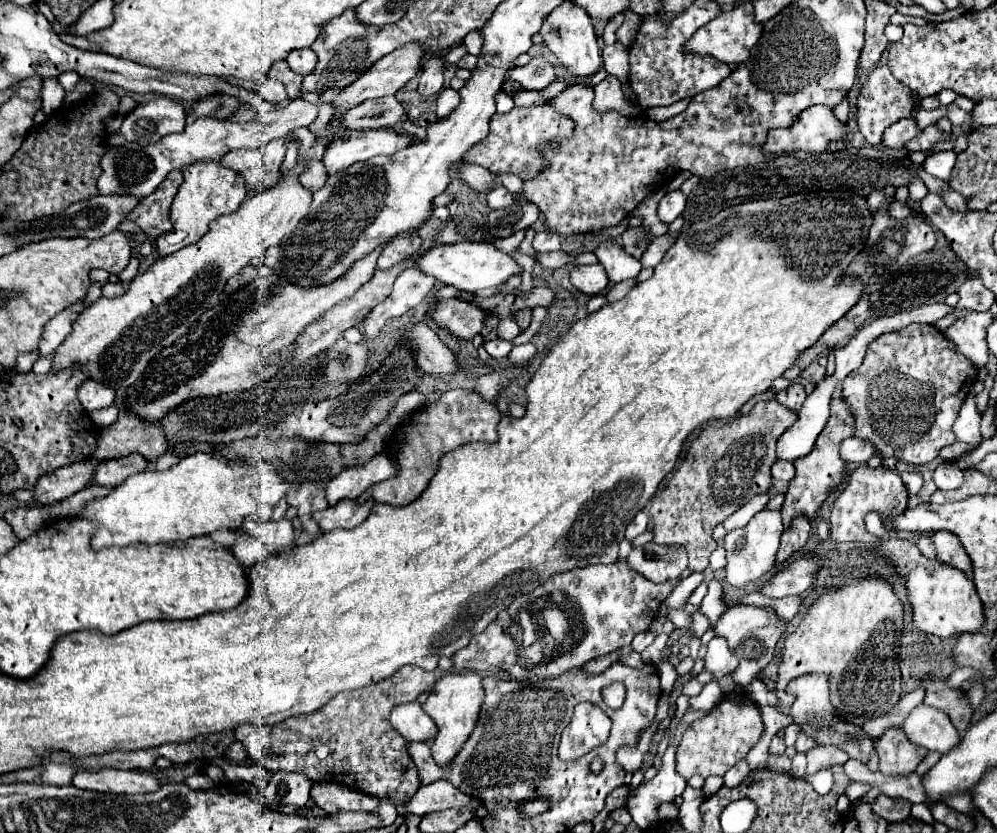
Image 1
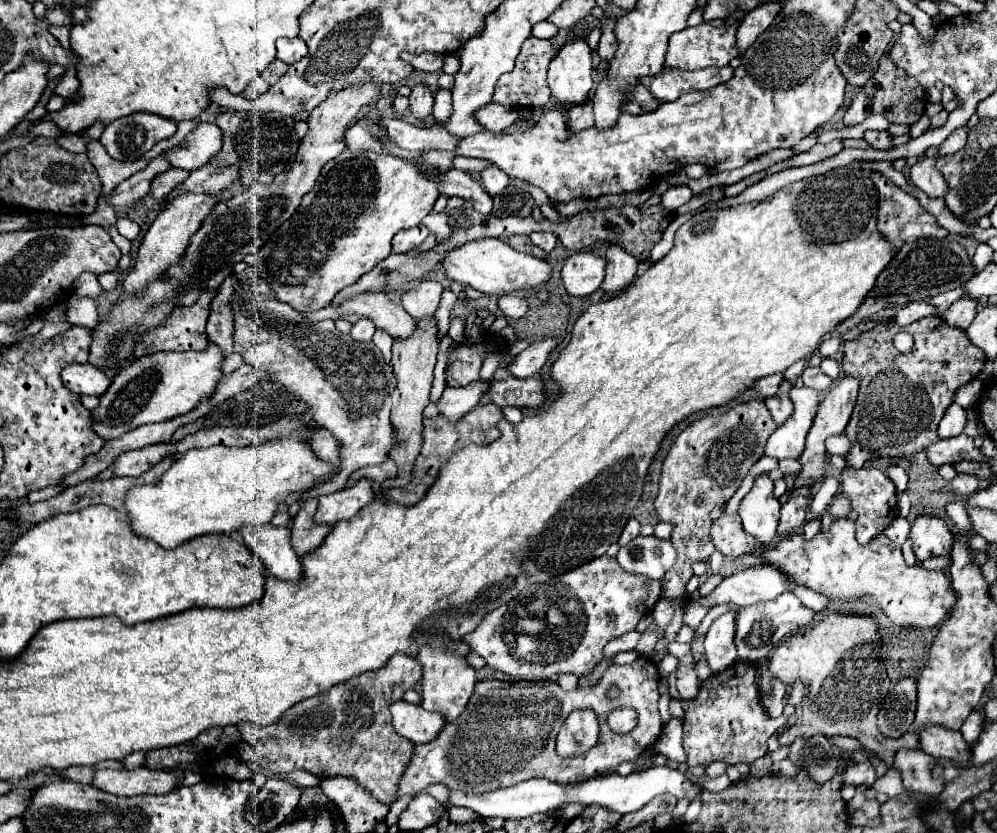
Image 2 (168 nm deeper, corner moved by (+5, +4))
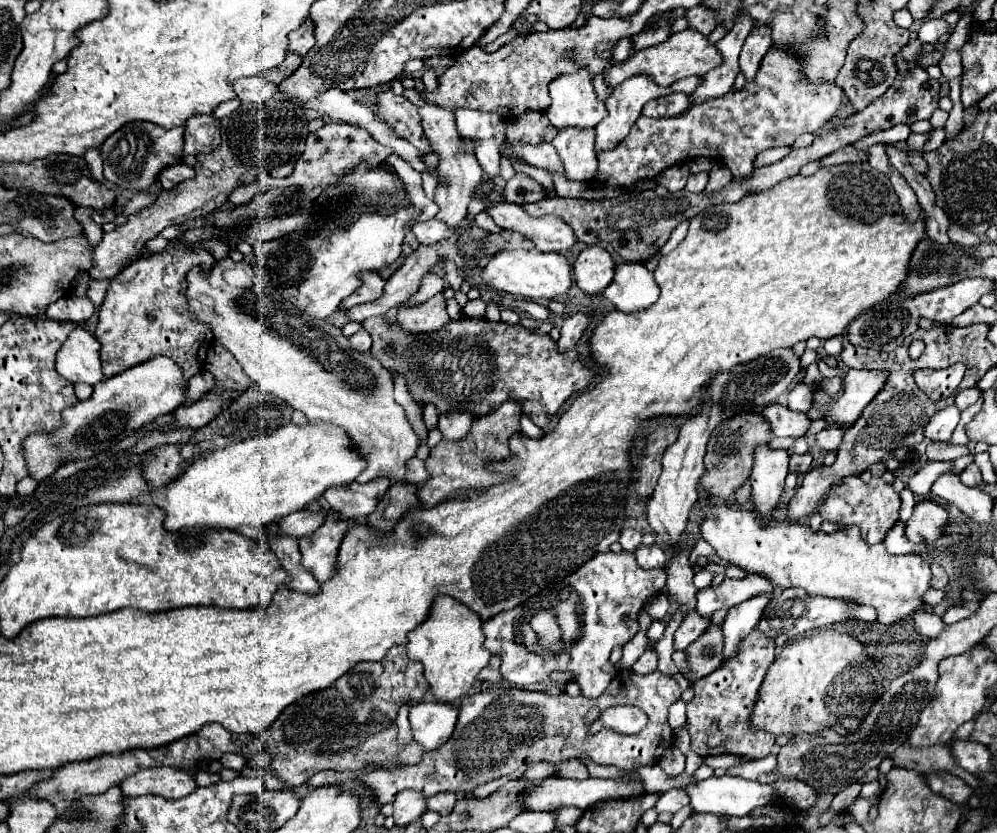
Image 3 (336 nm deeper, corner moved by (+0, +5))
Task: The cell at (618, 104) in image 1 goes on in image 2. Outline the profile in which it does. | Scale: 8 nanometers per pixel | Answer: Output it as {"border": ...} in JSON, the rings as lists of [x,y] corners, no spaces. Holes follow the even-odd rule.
{"border":[[[585,103],[585,105],[577,105],[571,107],[567,111],[567,127],[571,127],[571,131],[583,131],[593,127],[593,103]]]}

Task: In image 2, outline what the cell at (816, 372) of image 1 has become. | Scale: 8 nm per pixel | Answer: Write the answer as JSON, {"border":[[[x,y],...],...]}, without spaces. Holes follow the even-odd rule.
{"border":[[[805,367],[805,371],[801,373],[801,379],[807,387],[811,387],[815,391],[825,391],[833,383],[833,379],[829,379],[819,367]]]}

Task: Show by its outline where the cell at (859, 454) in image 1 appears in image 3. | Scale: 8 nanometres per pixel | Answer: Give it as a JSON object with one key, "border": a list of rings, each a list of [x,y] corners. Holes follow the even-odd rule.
{"border":[[[832,426],[832,428],[826,428],[822,432],[816,434],[816,444],[822,448],[822,450],[838,450],[840,444],[842,444],[842,438],[844,438],[844,430],[838,428],[838,426]]]}

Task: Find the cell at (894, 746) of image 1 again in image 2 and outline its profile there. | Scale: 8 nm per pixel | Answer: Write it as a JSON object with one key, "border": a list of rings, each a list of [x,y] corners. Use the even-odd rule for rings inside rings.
{"border":[[[901,749],[895,755],[895,767],[903,773],[903,787],[907,791],[923,793],[929,797],[937,797],[943,787],[943,775],[933,777],[931,771],[937,765],[937,759],[927,755],[921,749]]]}

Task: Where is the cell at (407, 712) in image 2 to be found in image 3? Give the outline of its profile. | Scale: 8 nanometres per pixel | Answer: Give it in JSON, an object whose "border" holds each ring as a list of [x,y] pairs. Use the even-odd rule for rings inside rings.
{"border":[[[418,702],[410,708],[410,726],[414,742],[424,750],[434,750],[450,738],[458,710],[444,702]]]}

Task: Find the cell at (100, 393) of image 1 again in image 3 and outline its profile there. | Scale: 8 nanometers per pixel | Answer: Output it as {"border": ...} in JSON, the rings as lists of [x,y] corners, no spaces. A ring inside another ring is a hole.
{"border":[[[84,328],[70,332],[66,344],[56,356],[56,370],[72,384],[98,384],[106,380],[102,374],[100,342]]]}

